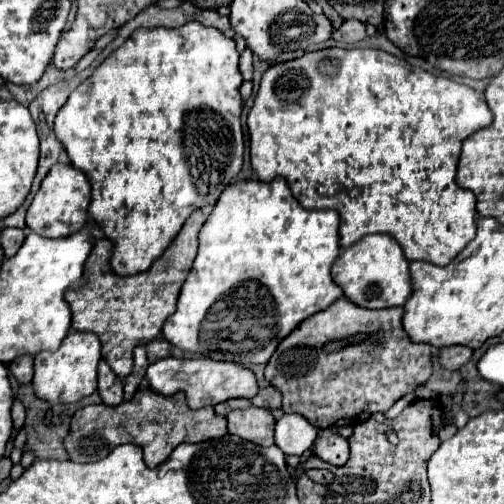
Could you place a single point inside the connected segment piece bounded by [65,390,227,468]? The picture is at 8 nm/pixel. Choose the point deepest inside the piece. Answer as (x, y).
(157, 424)

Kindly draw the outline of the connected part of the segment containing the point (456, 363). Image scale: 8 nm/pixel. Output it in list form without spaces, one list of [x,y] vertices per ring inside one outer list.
[[[449,346],[441,350],[439,360],[447,370],[459,370],[471,358],[471,354],[473,350],[469,346]]]

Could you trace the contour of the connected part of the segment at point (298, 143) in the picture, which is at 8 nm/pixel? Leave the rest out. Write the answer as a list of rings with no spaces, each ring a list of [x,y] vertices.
[[[325,48],[325,50],[315,50],[309,54],[303,54],[301,58],[295,58],[295,60],[283,62],[283,64],[275,64],[263,74],[253,108],[249,110],[249,116],[247,116],[249,142],[251,142],[251,166],[257,174],[257,178],[263,182],[269,182],[277,176],[285,178],[289,182],[293,196],[297,198],[297,202],[303,208],[309,208],[309,210],[333,208],[333,210],[337,210],[341,216],[341,222],[345,222],[339,226],[339,244],[343,248],[355,244],[357,240],[361,240],[367,234],[387,232],[399,242],[399,246],[403,248],[403,254],[409,262],[423,260],[423,262],[431,262],[437,266],[445,266],[475,238],[475,230],[477,230],[477,226],[475,226],[475,218],[477,218],[475,194],[471,190],[463,190],[455,184],[455,170],[457,170],[457,162],[459,162],[461,142],[469,134],[477,132],[481,126],[489,126],[491,120],[493,118],[491,118],[485,98],[465,84],[435,76],[435,74],[415,68],[415,66],[407,66],[405,60],[393,56],[385,50],[379,50],[379,48],[349,48],[349,50]]]

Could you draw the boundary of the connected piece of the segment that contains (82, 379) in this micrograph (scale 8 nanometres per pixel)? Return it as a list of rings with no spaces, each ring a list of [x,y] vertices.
[[[71,330],[59,350],[39,352],[35,356],[35,376],[33,390],[39,398],[45,398],[53,404],[77,402],[97,390],[97,364],[101,360],[101,342],[91,332]]]

